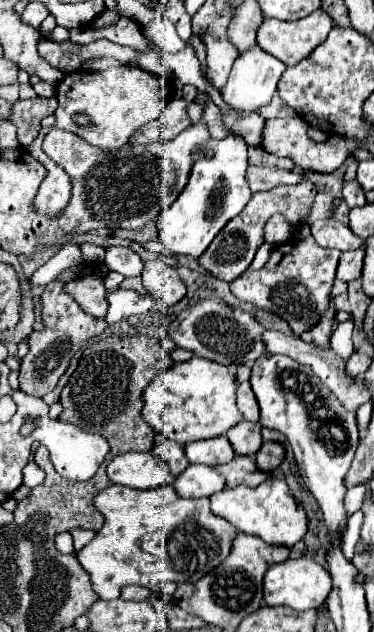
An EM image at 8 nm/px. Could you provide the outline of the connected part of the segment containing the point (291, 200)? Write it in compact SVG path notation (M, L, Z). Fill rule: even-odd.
M302 181L298 185L278 185L270 191L254 193L252 199L248 201L248 205L244 207L244 211L226 223L222 233L218 233L218 237L210 243L210 249L206 249L206 253L198 259L198 263L222 281L236 279L238 275L242 275L248 269L258 247L264 243L264 225L268 223L268 219L272 215L284 215L284 219L290 223L290 227L298 229L300 225L306 223L314 197L316 197L316 191L310 181Z

